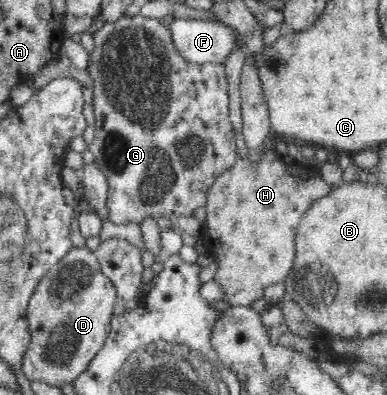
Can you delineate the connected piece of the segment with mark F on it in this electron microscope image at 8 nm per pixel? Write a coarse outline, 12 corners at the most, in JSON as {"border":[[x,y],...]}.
{"border":[[175,18],[192,64],[223,65],[241,33],[221,20]]}

